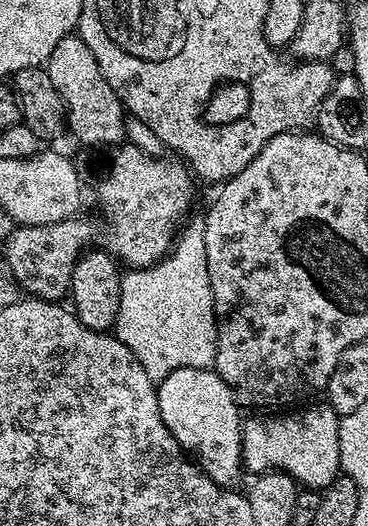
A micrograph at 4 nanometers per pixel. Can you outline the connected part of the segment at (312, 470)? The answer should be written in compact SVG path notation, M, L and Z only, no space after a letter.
M329 404L297 410L279 413L282 414L279 418L247 417L242 423L242 465L254 476L267 470L281 470L292 476L299 487L321 492L342 469L338 439L340 416Z

